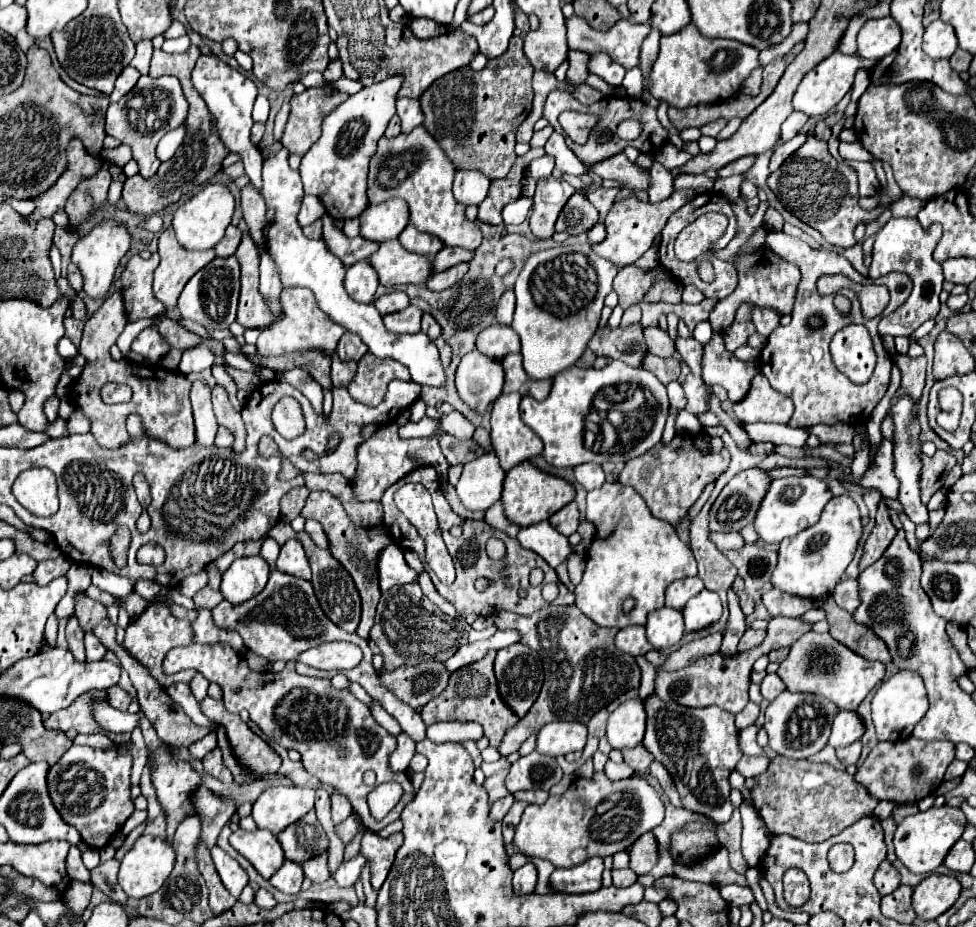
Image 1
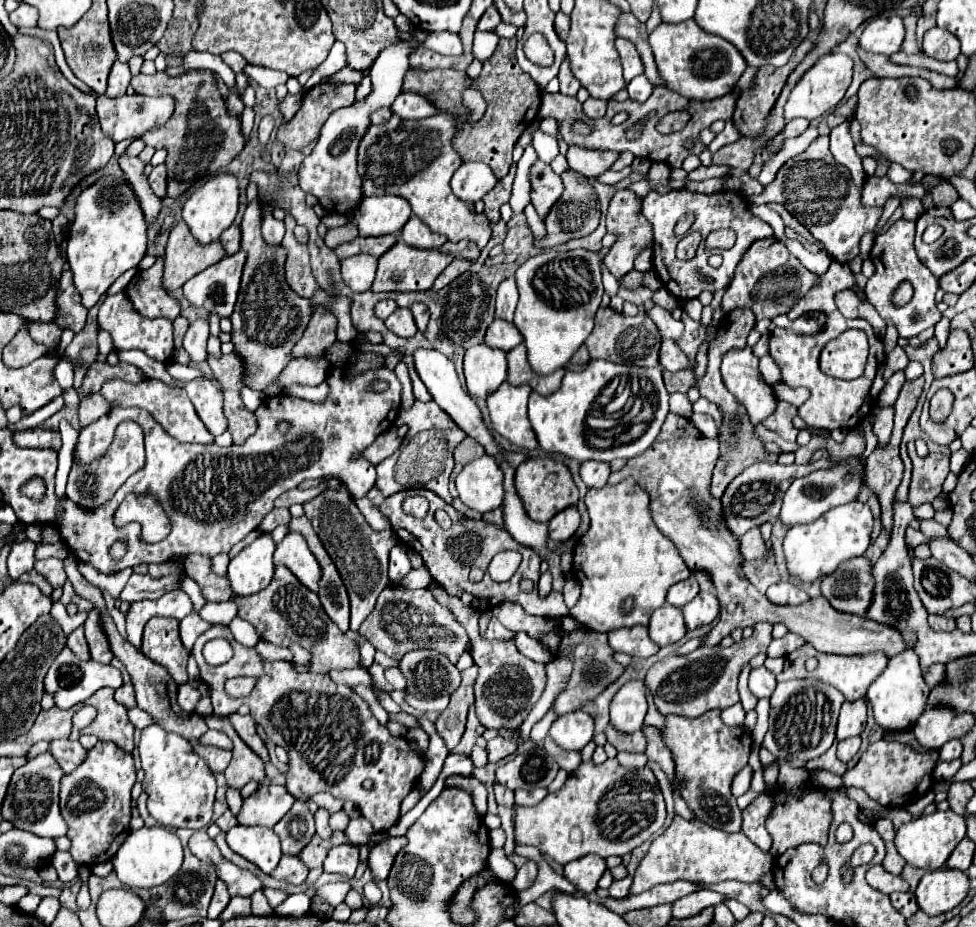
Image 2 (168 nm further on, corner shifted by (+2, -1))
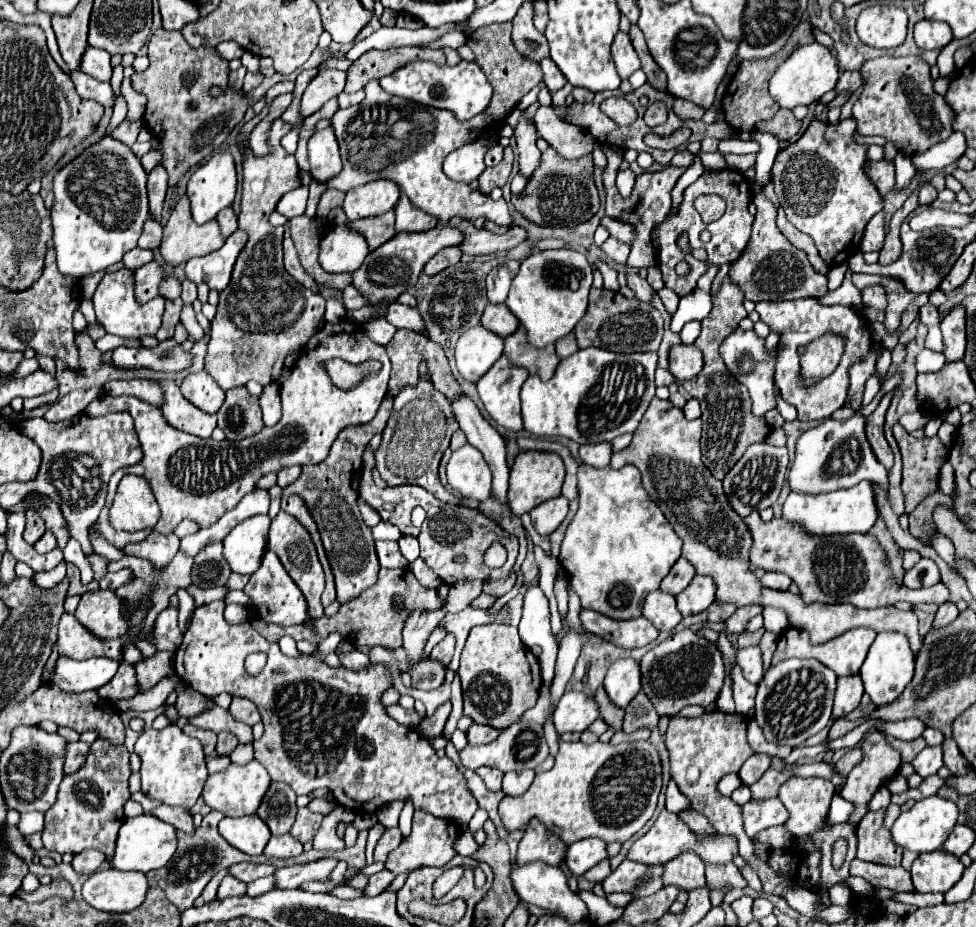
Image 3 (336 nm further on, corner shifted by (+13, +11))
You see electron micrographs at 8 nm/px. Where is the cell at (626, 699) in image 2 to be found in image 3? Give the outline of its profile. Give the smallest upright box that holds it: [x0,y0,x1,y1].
[605,658,641,708]

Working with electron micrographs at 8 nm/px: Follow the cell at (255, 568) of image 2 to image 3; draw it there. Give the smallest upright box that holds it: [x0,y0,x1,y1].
[223,514,271,574]

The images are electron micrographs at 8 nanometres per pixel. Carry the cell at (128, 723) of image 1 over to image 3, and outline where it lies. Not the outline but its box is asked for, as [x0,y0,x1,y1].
[135,724,207,808]

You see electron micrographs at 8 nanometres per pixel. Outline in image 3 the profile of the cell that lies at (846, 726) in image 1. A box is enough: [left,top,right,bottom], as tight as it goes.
[833,674,863,718]

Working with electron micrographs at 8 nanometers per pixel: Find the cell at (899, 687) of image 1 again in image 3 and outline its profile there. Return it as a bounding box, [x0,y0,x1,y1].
[859,632,915,706]

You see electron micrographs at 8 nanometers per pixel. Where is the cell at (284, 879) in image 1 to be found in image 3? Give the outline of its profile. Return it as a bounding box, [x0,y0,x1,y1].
[265,834,303,858]

